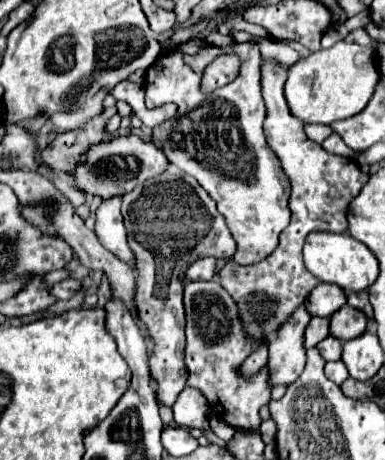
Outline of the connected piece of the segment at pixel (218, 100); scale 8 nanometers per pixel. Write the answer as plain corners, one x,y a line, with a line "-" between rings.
253,42
237,44
231,52
241,60
239,76
211,94
201,92
201,78
207,62
199,58
199,52
195,56
181,52
165,54
159,60
157,72
145,78
145,104
149,108
167,102
177,104
175,118
155,126
151,140
163,148
171,164
193,176
217,202
237,242
233,260
241,266
249,266
261,262
277,248
279,234
289,224
291,210
287,202
291,186
263,134
265,102
259,84
259,68
263,64
259,46

